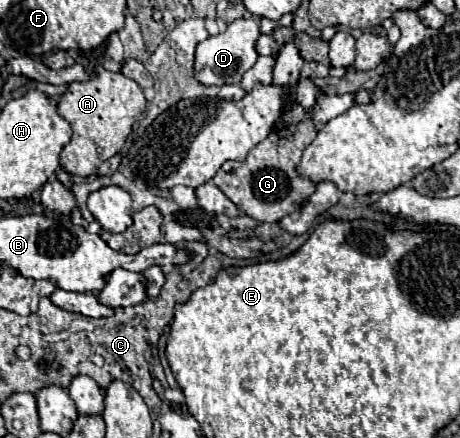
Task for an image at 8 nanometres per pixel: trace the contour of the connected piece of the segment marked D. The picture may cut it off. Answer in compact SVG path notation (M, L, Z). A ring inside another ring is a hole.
M253 16L249 20L239 18L227 26L227 30L219 36L209 36L207 40L197 44L193 74L195 80L203 86L223 86L223 84L239 84L241 76L255 64L257 50L255 40L259 38L259 18Z

